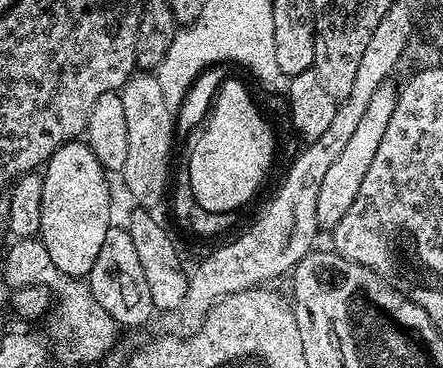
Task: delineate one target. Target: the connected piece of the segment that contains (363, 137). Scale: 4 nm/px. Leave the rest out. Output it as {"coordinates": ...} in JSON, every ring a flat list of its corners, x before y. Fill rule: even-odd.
{"coordinates":[[390,81,384,82,376,89,376,93,372,93,372,101,368,101,368,109,358,123,356,133,352,133,352,138,340,153,340,157,336,157,328,173,324,173,324,182,320,184,320,193,316,196,316,221,319,232,333,232,334,227,340,225,344,213,348,213,352,201,356,201,356,193,360,193,360,185,372,165,372,160,376,158,376,149,380,149,380,140,384,138,388,121,392,121,392,113,396,109,399,88,393,87,392,84]]}

